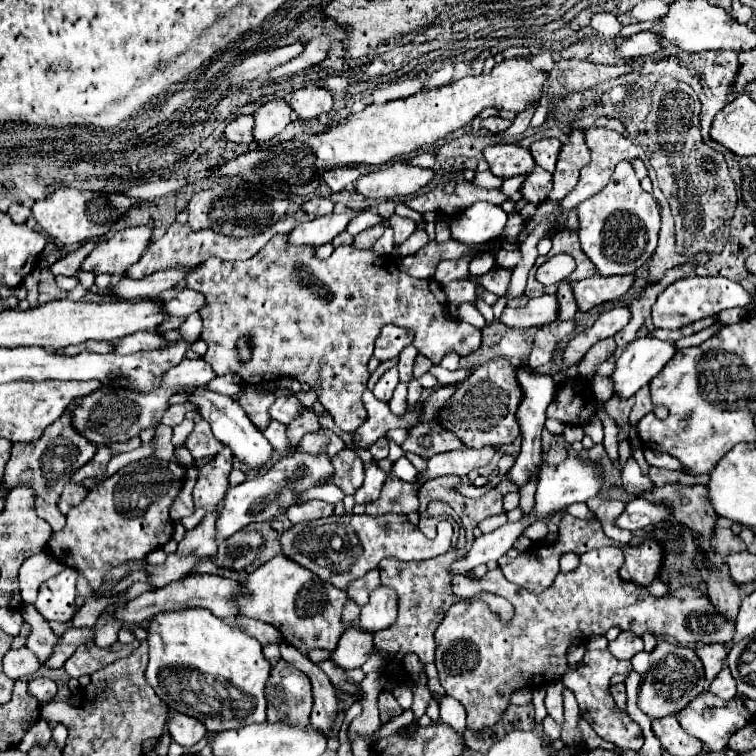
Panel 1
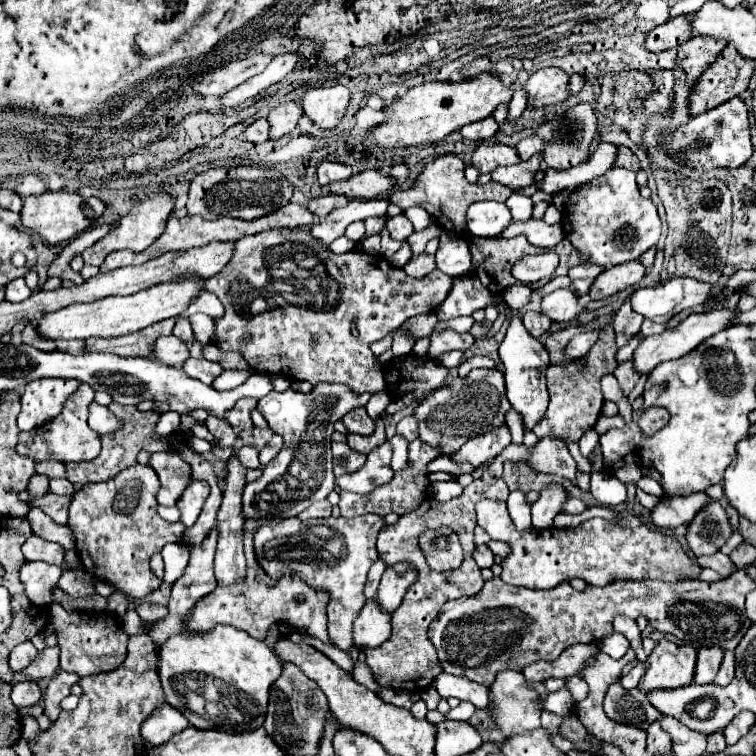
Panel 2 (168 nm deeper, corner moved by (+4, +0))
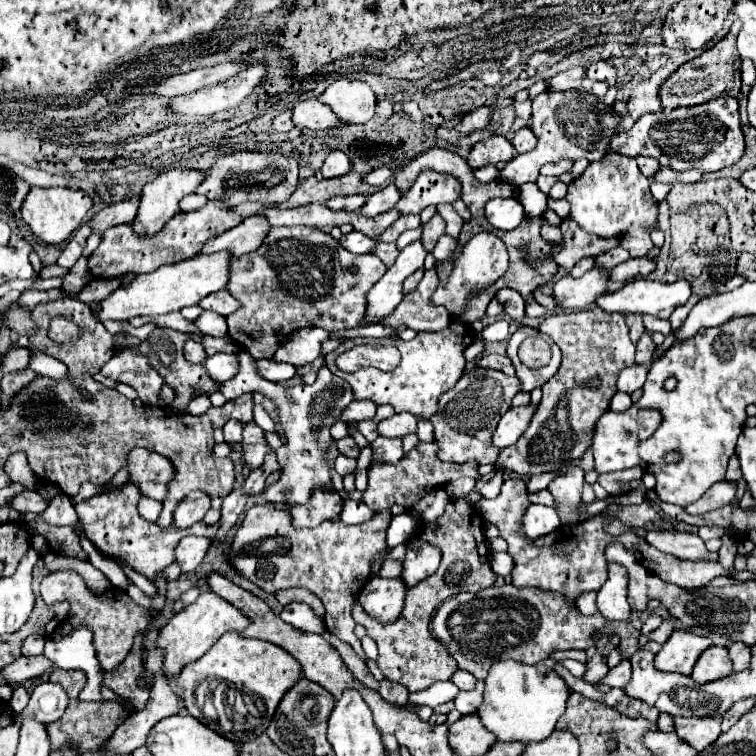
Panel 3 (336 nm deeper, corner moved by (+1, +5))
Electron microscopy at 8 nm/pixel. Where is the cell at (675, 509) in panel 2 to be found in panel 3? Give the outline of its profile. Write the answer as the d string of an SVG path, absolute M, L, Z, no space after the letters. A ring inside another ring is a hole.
M722 480L722 482L716 482L716 486L712 486L712 490L708 490L704 494L704 498L694 502L686 510L688 510L688 514L706 514L710 510L730 504L734 498L736 498L736 482Z

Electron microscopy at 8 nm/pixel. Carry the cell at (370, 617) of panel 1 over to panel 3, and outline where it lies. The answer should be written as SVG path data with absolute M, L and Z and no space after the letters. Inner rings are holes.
M412 538L408 542L408 554L404 558L404 570L402 570L402 578L406 586L412 588L430 574L434 574L440 566L440 560L442 554L436 544L424 542L420 538Z

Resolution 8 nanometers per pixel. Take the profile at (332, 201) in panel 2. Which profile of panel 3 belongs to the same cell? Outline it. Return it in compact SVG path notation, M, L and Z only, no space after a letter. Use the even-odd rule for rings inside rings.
M354 194L354 196L344 196L344 198L332 198L326 202L326 206L330 210L346 210L346 212L354 212L358 208L362 208L366 204L368 196L364 194Z

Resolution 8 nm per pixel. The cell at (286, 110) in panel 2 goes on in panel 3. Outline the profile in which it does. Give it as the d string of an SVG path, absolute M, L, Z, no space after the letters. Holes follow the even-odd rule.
M310 98L310 100L298 102L292 112L294 112L292 120L300 128L328 130L328 128L342 126L342 120L332 112L332 108L322 104L318 98Z

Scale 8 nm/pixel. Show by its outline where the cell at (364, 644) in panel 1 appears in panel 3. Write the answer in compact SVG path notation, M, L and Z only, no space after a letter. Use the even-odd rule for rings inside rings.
M370 578L366 586L362 588L358 602L364 606L364 610L378 618L380 622L394 622L396 616L400 616L406 600L408 586L404 580L398 578Z

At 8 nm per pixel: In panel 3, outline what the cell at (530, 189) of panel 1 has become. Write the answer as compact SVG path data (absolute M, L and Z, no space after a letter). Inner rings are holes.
M720 96L700 106L682 106L670 112L644 114L628 132L618 132L616 138L612 138L608 150L620 150L620 154L628 156L652 156L662 166L668 166L672 170L722 170L736 164L744 154L738 100L732 96Z

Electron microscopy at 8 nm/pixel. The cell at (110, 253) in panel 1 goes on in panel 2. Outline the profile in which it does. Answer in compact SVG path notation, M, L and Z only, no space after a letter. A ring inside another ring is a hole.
M163 193L147 195L135 209L129 211L129 215L125 219L119 221L119 225L111 227L111 231L103 239L99 239L93 247L83 251L85 265L97 265L99 267L111 251L121 251L121 249L127 249L127 251L133 251L133 253L145 251L165 229L165 221L167 221L173 205L175 205L175 199L171 195L163 195Z

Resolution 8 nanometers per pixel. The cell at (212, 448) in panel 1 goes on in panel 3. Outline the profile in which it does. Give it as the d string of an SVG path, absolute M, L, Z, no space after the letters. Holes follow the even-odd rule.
M228 420L224 426L224 438L228 444L242 444L242 424L236 420Z

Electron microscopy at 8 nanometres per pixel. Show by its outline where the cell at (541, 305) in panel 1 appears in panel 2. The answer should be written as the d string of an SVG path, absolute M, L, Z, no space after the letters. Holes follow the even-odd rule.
M557 289L541 299L541 313L547 315L551 321L571 321L583 311L581 303L577 303L577 295L567 289Z

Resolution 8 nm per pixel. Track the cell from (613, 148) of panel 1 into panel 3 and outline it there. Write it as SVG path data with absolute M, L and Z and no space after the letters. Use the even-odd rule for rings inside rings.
M640 156L640 158L636 158L636 162L638 162L642 174L648 176L648 178L652 178L660 170L660 164L658 164L656 158L644 158L644 156Z

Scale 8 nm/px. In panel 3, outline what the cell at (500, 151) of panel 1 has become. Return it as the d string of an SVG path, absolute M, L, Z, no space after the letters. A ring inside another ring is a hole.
M490 136L488 140L482 140L472 146L466 162L470 168L476 170L498 162L508 162L512 158L514 158L514 148L510 140L506 140L504 136Z

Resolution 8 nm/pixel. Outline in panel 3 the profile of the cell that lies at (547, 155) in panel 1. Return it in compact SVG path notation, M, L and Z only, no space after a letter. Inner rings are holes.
M520 128L510 142L512 142L512 146L516 148L518 154L524 154L524 152L532 150L532 146L536 146L536 136L532 134L530 128Z

